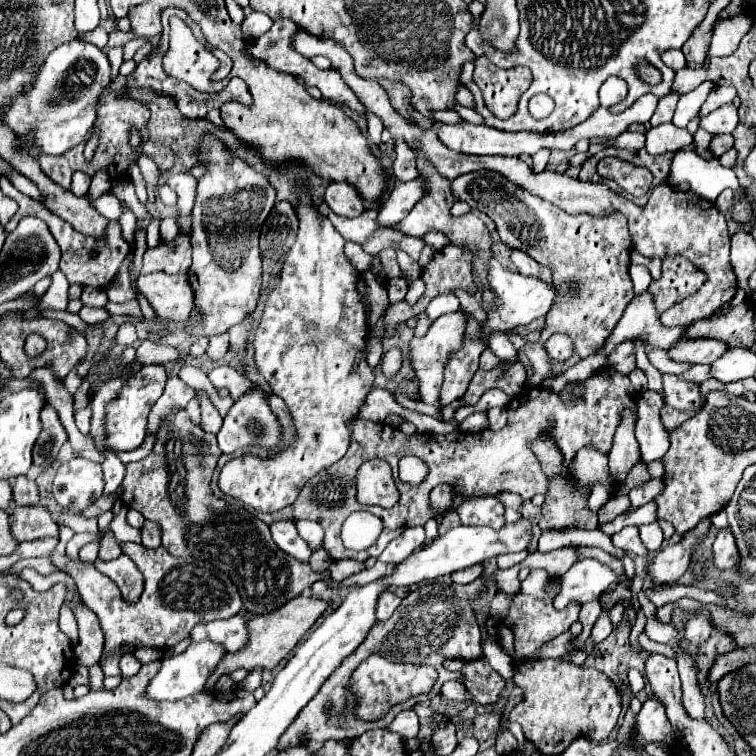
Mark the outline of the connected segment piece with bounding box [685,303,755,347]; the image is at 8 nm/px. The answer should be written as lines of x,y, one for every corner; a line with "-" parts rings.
743,303
723,317
693,323
685,337
713,337
727,341
729,347
751,347
755,341
751,307

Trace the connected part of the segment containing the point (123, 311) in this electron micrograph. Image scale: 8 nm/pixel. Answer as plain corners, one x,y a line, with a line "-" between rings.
109,301
105,309
110,315
130,315
136,318
142,317
138,301
129,301
127,303
114,303

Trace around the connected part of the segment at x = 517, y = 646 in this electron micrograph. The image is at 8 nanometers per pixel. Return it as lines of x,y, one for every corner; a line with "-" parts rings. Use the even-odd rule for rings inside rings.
517,595
511,603
511,609
505,617
505,625
499,625
499,645
503,647
505,653
511,655
513,663
525,661
525,659
539,659
537,649
545,643
551,641
553,637
569,631
571,623
577,621
579,615
579,605
567,605
563,611
553,609
553,605
549,605
549,601
541,601
537,597
525,597
525,595

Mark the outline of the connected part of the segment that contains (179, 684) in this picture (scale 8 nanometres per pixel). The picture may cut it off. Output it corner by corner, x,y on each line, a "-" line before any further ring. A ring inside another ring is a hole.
199,641
199,643
191,643
183,653
179,655
171,655
171,657
163,657
161,659
161,669
159,673
151,679
149,687
147,687
147,695
155,701
177,701
177,699
185,699
191,695
197,695
201,691
205,691
205,683
211,677
211,673
217,669
217,665
221,663
221,659
225,657
225,647
221,643
215,641

